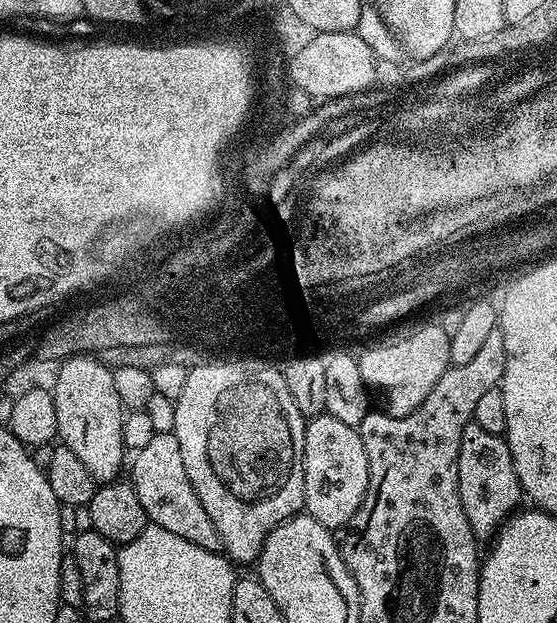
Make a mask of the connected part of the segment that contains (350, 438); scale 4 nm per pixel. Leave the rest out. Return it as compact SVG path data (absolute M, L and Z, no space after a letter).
M329 414L314 415L305 424L303 445L303 473L305 474L304 514L319 525L330 529L344 528L359 509L369 484L367 449L360 430L343 425L339 417Z

